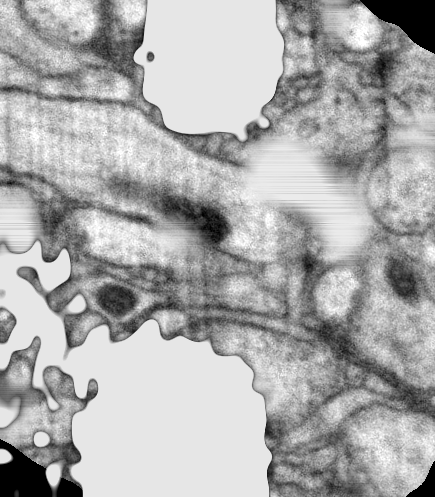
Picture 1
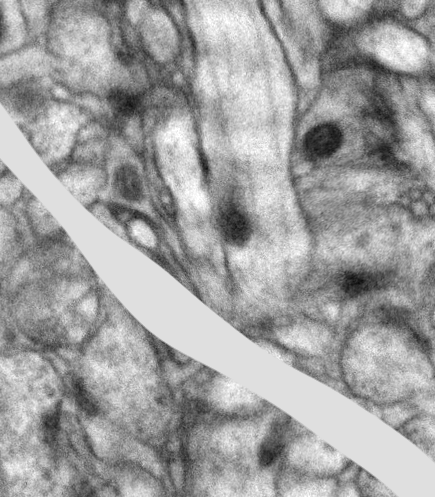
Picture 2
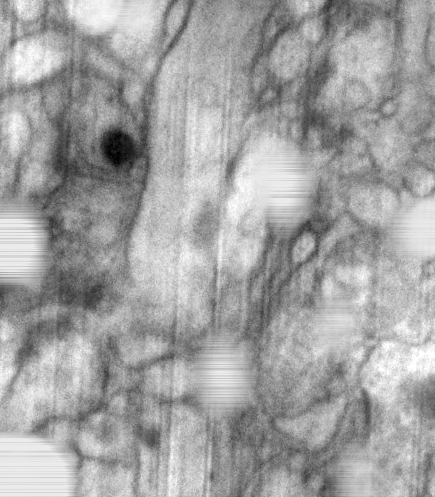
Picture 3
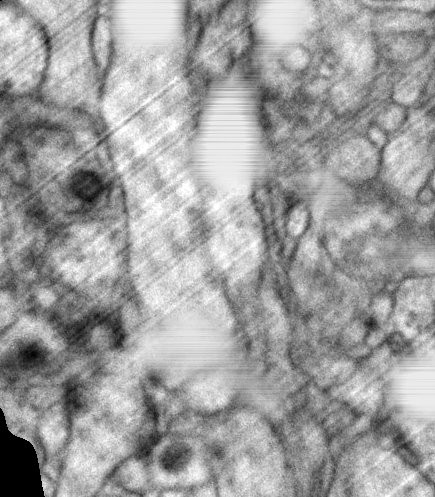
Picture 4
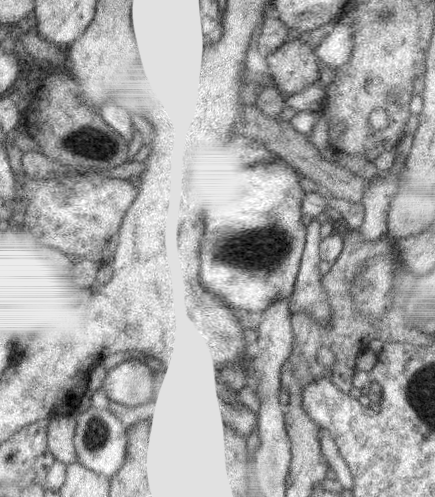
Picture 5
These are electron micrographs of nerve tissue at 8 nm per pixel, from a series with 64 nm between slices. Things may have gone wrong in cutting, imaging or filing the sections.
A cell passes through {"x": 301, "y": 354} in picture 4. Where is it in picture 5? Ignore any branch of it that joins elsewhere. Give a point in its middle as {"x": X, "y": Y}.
{"x": 400, "y": 462}

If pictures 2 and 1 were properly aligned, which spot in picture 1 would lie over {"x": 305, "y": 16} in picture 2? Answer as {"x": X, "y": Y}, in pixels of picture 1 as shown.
{"x": 75, "y": 59}

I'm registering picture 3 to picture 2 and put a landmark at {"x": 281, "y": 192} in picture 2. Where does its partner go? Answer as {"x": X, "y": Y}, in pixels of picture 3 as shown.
{"x": 156, "y": 195}

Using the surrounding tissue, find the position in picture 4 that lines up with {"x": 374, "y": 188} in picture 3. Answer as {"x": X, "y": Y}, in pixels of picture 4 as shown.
{"x": 345, "y": 139}

